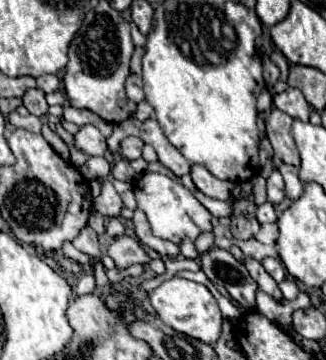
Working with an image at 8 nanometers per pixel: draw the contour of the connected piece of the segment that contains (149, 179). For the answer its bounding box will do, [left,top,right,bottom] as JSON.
[135,173,211,243]

